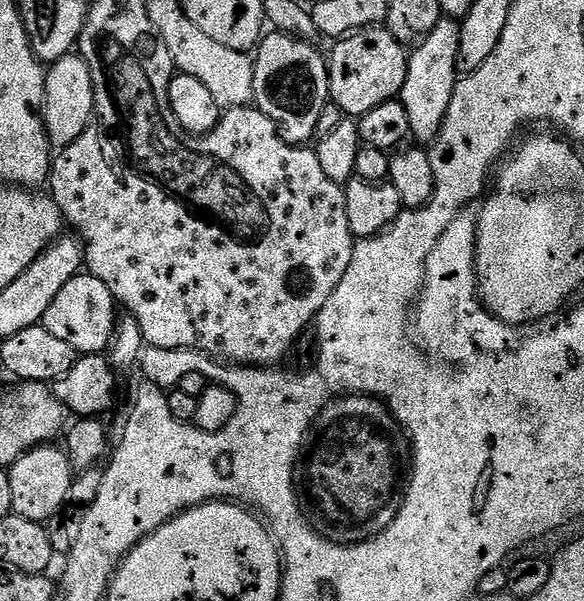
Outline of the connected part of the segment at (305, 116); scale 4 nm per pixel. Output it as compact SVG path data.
M272 30L259 41L254 52L252 98L255 107L266 114L270 122L274 122L277 134L288 144L304 146L317 135L318 118L321 117L324 104L330 100L328 65L316 46L315 43L299 40L296 36Z

